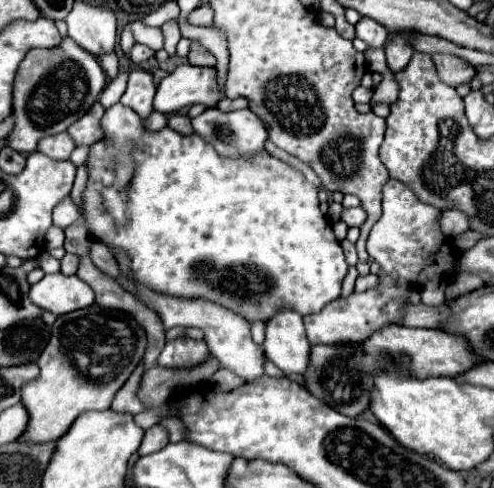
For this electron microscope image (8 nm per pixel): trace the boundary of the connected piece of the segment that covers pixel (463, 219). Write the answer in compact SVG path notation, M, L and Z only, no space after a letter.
M445 210L441 216L439 216L439 226L441 226L441 232L447 236L447 238L453 238L453 236L459 236L463 234L465 230L469 230L469 222L467 222L467 216L459 210Z

